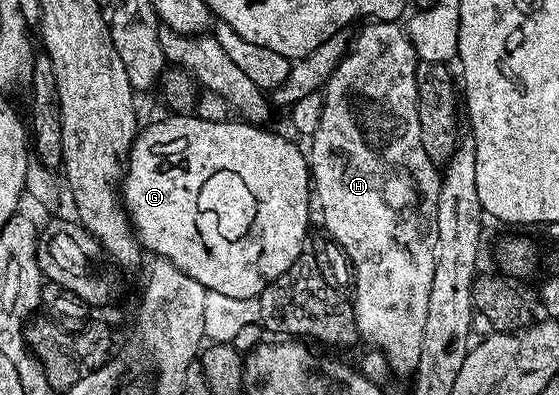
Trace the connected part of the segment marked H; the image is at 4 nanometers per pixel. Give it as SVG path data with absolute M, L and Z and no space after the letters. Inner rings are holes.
M374 20L361 34L354 36L348 53L338 63L338 67L323 86L321 102L321 118L315 127L311 140L307 145L307 160L311 170L311 189L315 201L321 204L321 221L325 229L337 240L337 245L349 256L353 264L353 297L351 304L357 320L360 340L374 345L385 356L385 361L406 379L412 378L417 371L419 355L423 351L423 327L427 327L427 299L431 299L431 279L435 275L435 243L437 242L437 204L439 203L439 187L441 173L438 166L427 159L427 151L423 151L423 135L419 127L419 111L417 110L417 66L419 58L411 43L408 32L400 29L397 21Z

